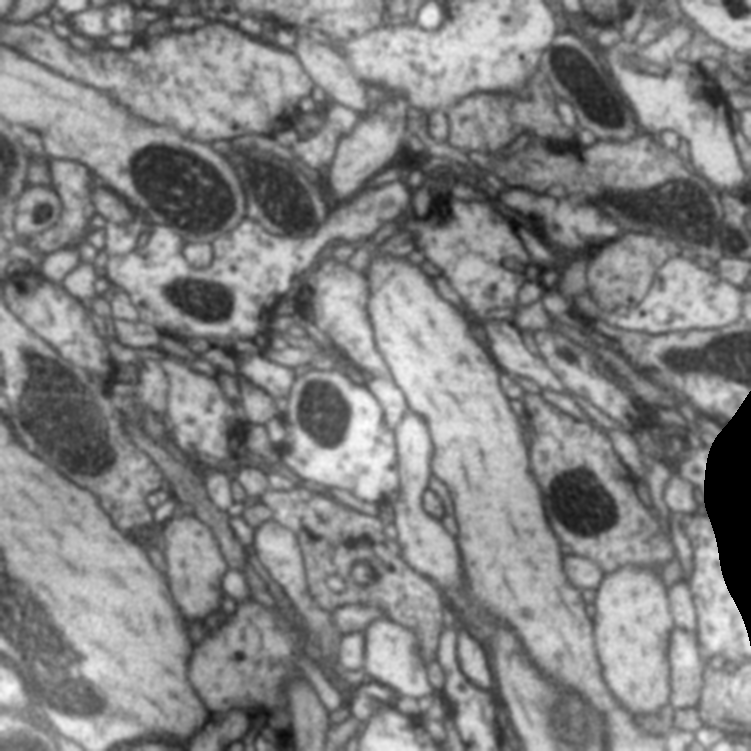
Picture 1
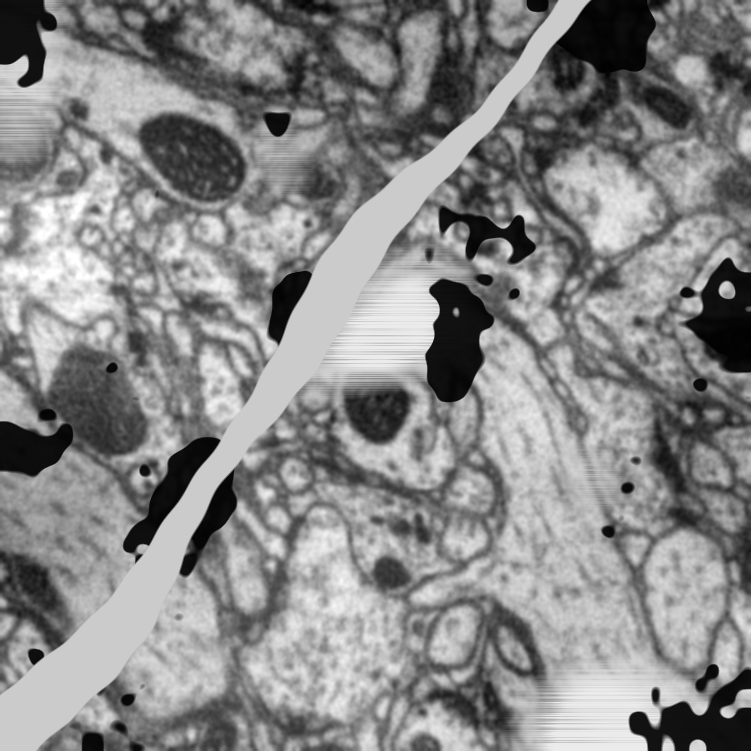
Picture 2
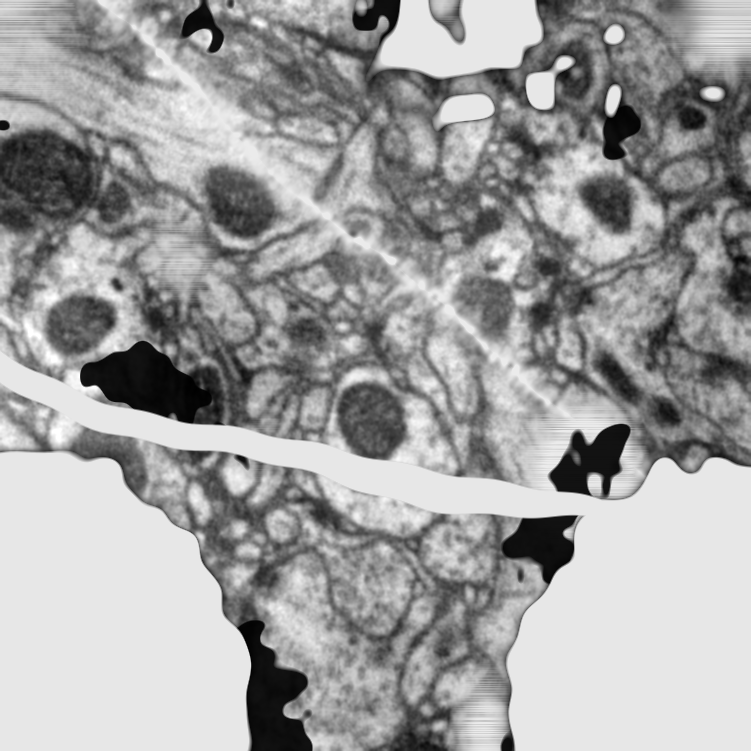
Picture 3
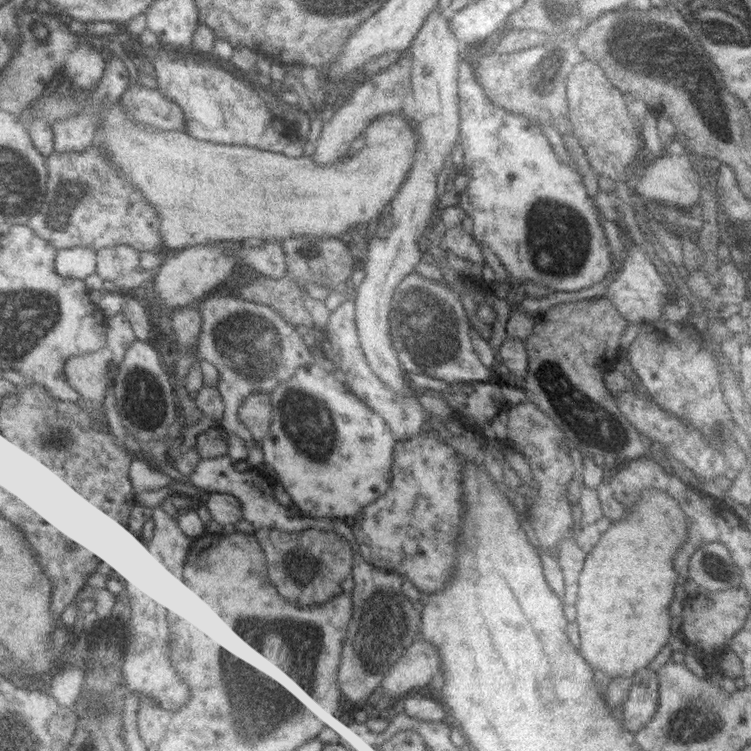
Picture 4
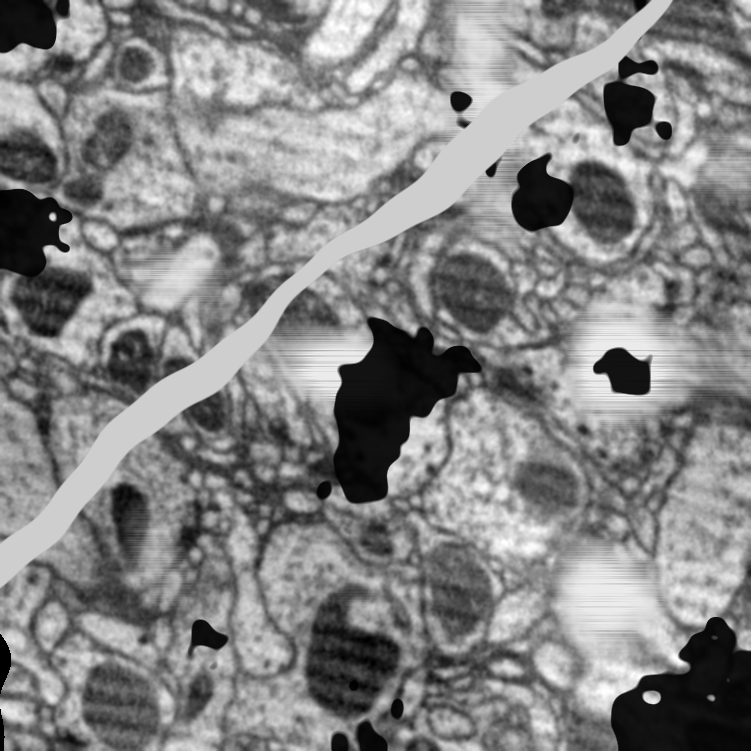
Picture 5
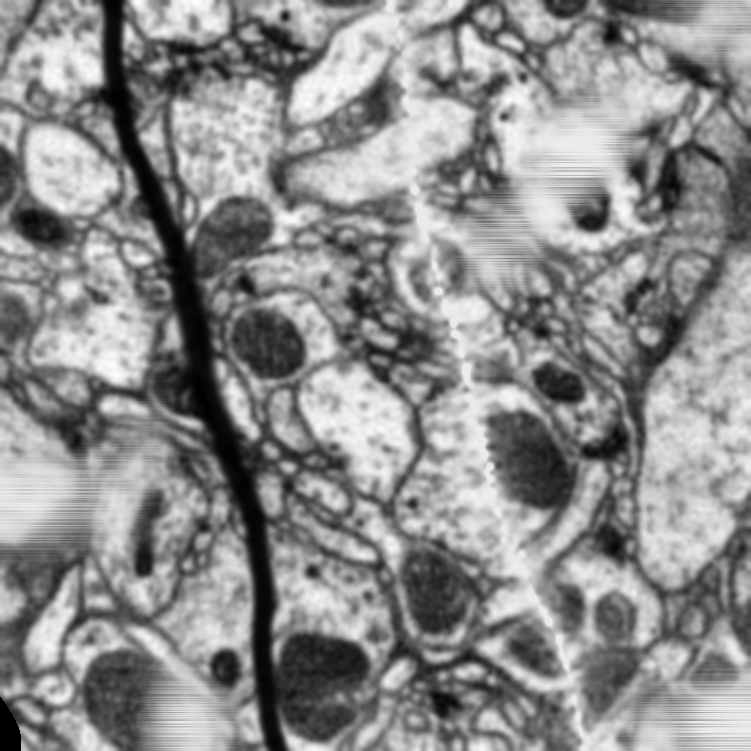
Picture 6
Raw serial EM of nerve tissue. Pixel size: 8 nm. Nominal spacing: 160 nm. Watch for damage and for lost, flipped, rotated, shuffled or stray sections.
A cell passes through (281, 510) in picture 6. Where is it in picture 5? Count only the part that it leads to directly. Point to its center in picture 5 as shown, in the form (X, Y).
(303, 502)

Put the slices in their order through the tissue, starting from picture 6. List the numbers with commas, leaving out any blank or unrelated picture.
6, 5, 4, 3, 2, 1

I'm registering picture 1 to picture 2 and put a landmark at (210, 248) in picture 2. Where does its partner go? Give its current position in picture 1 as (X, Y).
(197, 284)

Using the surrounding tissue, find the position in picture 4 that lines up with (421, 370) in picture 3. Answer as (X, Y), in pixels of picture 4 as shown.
(359, 378)

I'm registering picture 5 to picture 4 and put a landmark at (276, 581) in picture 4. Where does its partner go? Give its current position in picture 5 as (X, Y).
(354, 556)

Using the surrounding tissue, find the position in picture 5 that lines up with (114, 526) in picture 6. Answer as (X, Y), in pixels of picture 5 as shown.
(99, 532)

